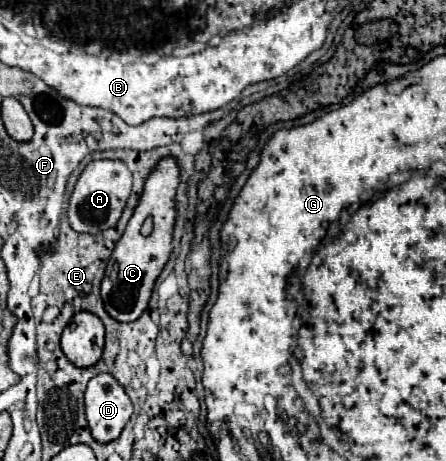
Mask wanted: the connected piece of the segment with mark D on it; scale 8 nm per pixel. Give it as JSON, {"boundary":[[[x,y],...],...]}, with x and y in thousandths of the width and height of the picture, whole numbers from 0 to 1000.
{"boundary":[[[217,811],[191,846],[191,902],[209,950],[222,963],[271,946],[298,898],[298,881],[271,833],[249,811]]]}

